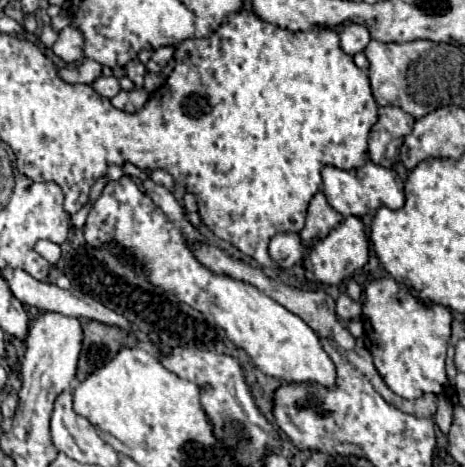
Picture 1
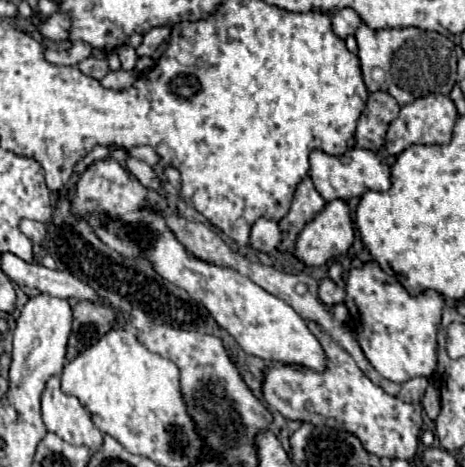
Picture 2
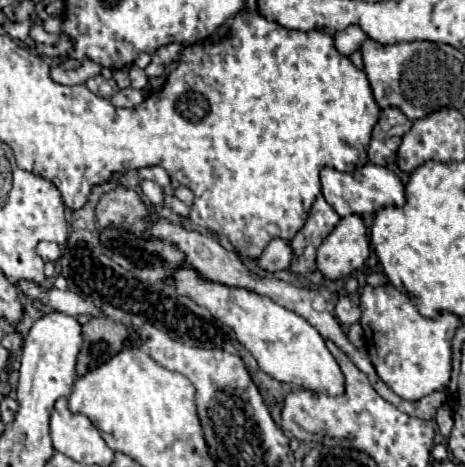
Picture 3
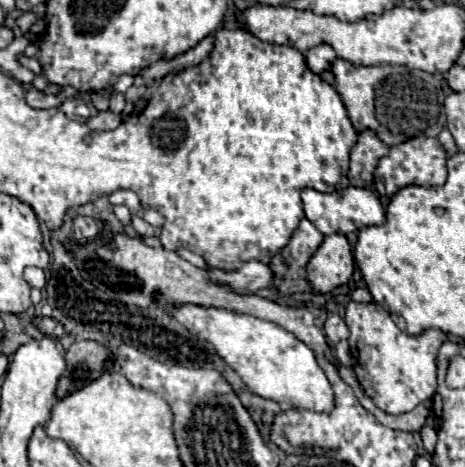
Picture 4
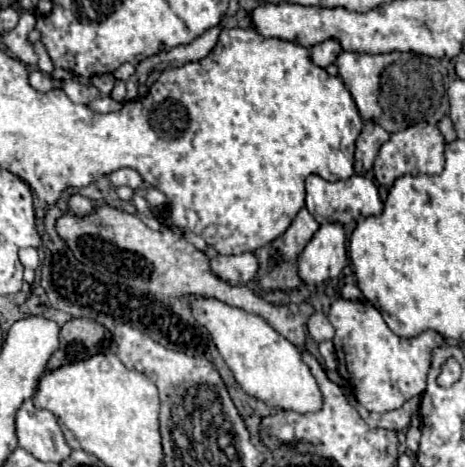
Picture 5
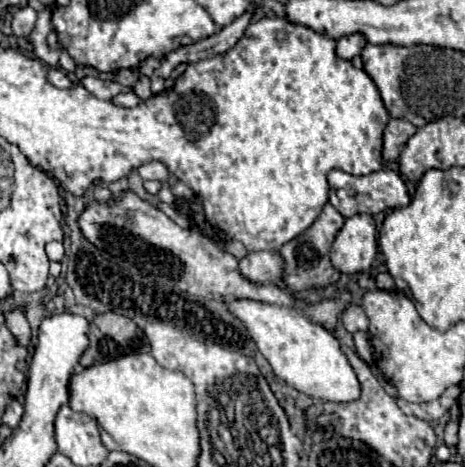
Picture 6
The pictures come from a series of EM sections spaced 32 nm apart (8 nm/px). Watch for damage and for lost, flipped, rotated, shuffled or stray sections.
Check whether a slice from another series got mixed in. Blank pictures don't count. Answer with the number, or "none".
none

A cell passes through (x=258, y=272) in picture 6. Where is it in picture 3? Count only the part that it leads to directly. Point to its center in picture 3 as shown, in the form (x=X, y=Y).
(x=278, y=256)

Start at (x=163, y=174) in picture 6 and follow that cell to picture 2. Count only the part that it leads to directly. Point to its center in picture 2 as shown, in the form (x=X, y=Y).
(x=146, y=154)

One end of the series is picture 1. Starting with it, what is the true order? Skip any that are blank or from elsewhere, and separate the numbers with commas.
1, 2, 3, 4, 5, 6

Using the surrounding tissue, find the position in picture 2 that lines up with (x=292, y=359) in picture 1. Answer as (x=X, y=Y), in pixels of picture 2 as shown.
(x=275, y=339)

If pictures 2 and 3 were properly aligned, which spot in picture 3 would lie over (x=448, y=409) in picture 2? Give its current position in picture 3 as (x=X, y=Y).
(x=461, y=424)

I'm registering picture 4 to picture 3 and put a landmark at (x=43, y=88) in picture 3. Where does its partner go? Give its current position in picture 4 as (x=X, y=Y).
(x=20, y=111)

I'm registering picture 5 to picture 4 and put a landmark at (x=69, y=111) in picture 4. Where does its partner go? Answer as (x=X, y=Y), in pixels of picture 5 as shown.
(x=74, y=94)

